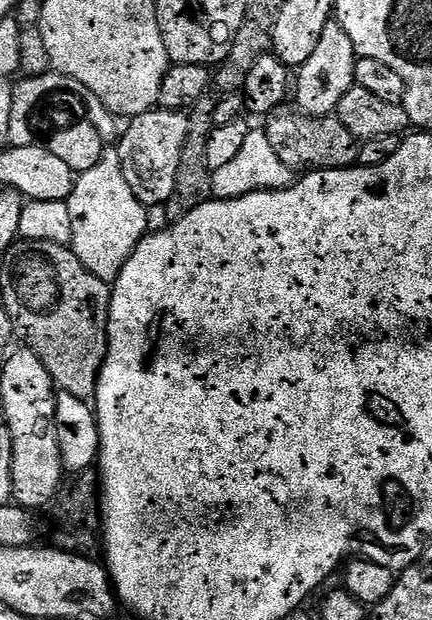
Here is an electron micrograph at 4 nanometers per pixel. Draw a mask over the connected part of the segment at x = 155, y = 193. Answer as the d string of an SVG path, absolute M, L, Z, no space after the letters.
M153 109L135 116L132 123L119 136L120 160L126 185L134 189L134 197L149 209L167 204L174 193L174 177L178 173L178 157L182 157L182 145L186 145L189 116L184 111Z

